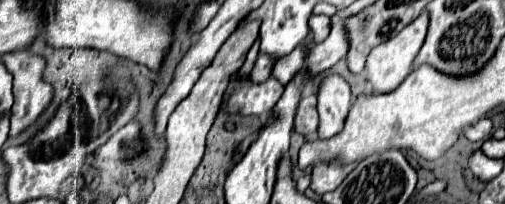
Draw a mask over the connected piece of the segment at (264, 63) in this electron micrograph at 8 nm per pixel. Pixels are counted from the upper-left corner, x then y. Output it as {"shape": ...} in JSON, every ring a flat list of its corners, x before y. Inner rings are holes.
{"shape":[[266,55,258,57,252,71,250,71,250,81,252,83,264,83,270,77,270,67,272,67,272,63,270,63,270,59]]}

